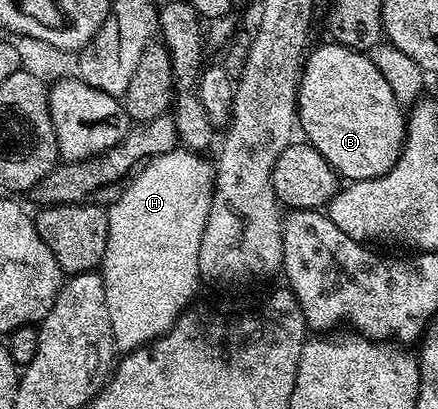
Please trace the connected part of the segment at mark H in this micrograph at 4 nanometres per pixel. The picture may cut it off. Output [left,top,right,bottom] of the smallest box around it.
[102,148,215,352]

